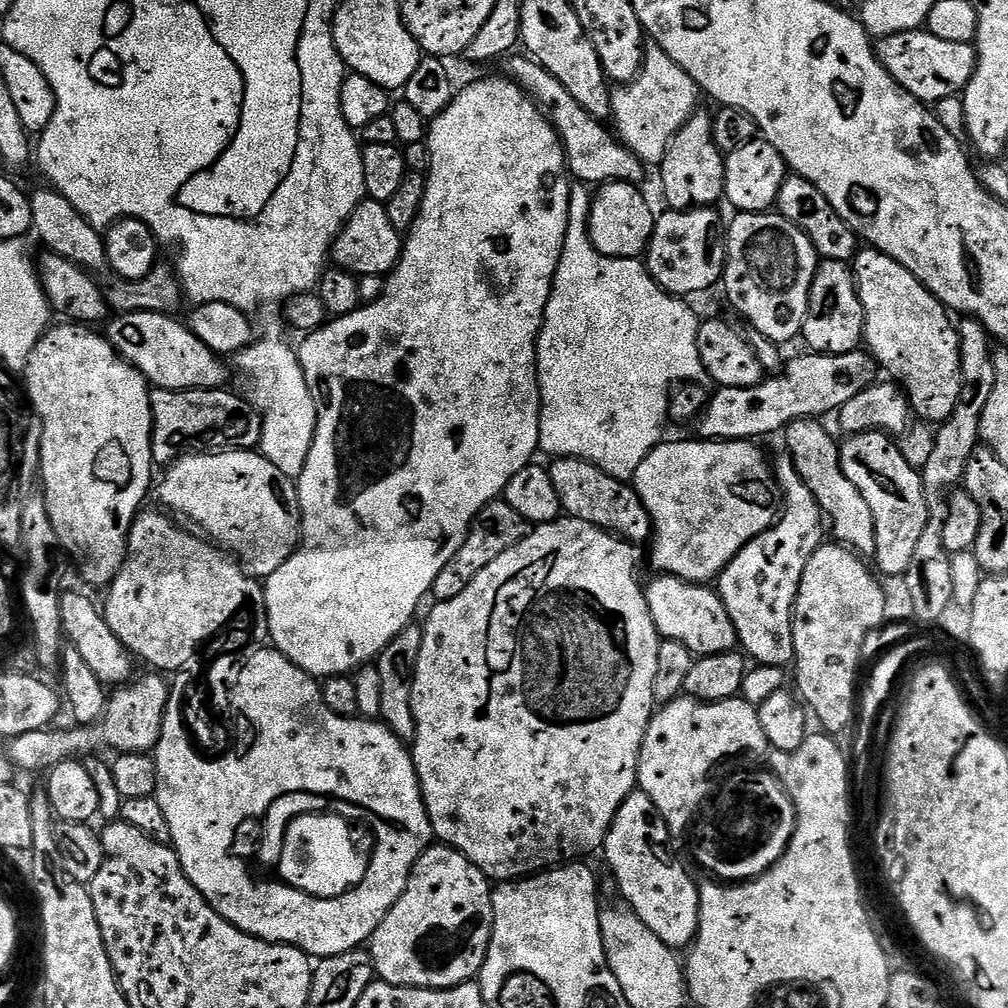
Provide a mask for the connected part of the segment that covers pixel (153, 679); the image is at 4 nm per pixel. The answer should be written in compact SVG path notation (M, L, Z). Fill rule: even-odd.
M152 674L156 676L144 676L139 680L139 678L133 679L131 682L117 687L115 691L109 695L108 703L104 706L104 713L100 716L100 719L96 721L95 724L91 726L71 726L72 728L68 728L65 732L52 732L53 730L45 730L43 732L31 732L30 734L22 734L21 736L13 736L11 739L7 741L8 744L8 752L6 752L7 759L11 760L13 765L17 769L25 768L28 772L36 772L39 768L44 768L43 770L51 770L55 764L61 764L64 760L71 760L73 758L83 757L85 754L92 754L95 748L113 748L113 753L119 754L121 752L146 752L151 753L153 749L155 749L156 744L160 741L160 732L164 728L164 711L166 710L166 706L168 705L168 694L170 691L169 685L166 683L164 685L165 677L160 674Z

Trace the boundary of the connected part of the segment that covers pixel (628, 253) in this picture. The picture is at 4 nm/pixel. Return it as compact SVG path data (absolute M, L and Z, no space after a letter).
M609 182L593 195L592 209L588 215L588 237L603 256L635 260L647 253L648 244L654 234L657 213L652 212L647 198L640 190L634 184Z

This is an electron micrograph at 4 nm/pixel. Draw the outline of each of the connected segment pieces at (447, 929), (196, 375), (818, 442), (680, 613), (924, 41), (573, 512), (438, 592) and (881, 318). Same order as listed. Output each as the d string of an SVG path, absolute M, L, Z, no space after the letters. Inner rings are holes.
M428 846L412 868L402 898L370 941L375 975L407 988L453 988L479 977L492 937L492 889L478 866L447 846Z
M162 312L116 314L107 321L106 335L116 347L117 354L133 364L153 389L185 392L188 388L224 388L228 380L228 368L224 365L227 363L217 352L210 350L189 325L187 328L176 319L175 315Z
M804 417L788 425L782 433L782 439L788 443L787 455L792 457L802 482L810 486L810 494L814 494L814 502L818 502L831 535L833 532L836 535L833 537L839 543L851 548L861 557L875 557L876 523L870 514L870 506L866 506L866 498L858 494L858 486L846 478L840 461L840 444L823 424L823 421L815 417Z
M660 574L655 578L657 580L646 584L648 609L657 632L664 640L682 642L696 658L730 652L737 647L734 622L719 595L713 589L711 592L711 587L691 584L677 576Z
M926 30L899 32L893 36L885 36L875 45L875 50L877 57L884 64L884 69L896 79L897 85L925 106L935 106L941 100L960 96L976 69L976 50L972 44L946 42L942 38L934 38L934 34Z
M577 456L553 459L548 473L554 482L554 490L558 490L561 509L571 519L590 522L633 546L639 545L639 540L649 539L652 519L648 517L648 511L631 483L614 478L598 466L579 460Z
M502 498L493 500L472 519L458 554L454 554L442 574L438 574L430 593L431 599L439 602L458 598L458 594L462 594L462 590L466 590L466 586L470 586L470 582L474 582L474 578L478 578L478 574L482 574L482 570L486 570L486 566L490 566L490 562L498 558L498 554L506 554L506 550L514 547L524 535L526 521L520 517L518 510L514 510L514 506L510 506Z
M864 246L857 251L854 259L850 264L852 274L856 278L856 289L860 294L860 301L864 307L864 338L863 343L866 345L867 351L873 360L881 369L884 368L889 372L891 379L895 381L899 387L904 389L904 395L908 397L908 403L911 411L921 416L921 421L932 422L928 420L936 420L935 422L943 422L946 418L950 418L950 414L954 414L954 406L958 406L958 394L962 391L962 370L960 369L960 336L956 333L956 324L950 315L949 309L945 308L940 300L924 285L921 280L914 274L910 274L910 270L906 270L906 266L902 266L894 258L890 258L885 252L879 252L878 249L871 246Z

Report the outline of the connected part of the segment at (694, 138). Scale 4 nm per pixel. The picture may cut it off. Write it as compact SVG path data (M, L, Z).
M697 110L678 130L678 134L670 142L666 150L666 158L658 165L660 172L660 188L664 191L664 200L669 209L683 210L685 208L706 208L721 203L724 195L724 162L726 156L712 137L712 116Z

